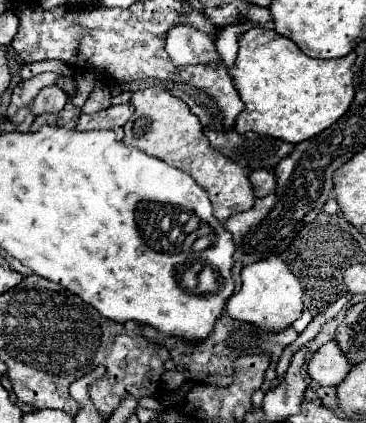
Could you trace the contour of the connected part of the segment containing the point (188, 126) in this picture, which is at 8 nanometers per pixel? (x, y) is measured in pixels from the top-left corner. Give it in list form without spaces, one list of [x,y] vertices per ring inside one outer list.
[[[151,87],[135,91],[131,95],[131,103],[135,105],[135,113],[125,125],[125,145],[141,149],[151,157],[169,163],[171,167],[189,173],[207,191],[209,201],[213,203],[213,213],[221,223],[225,223],[231,215],[243,213],[253,207],[257,197],[249,175],[237,163],[209,145],[201,121],[189,111],[183,99],[169,95],[169,91],[165,89]]]

